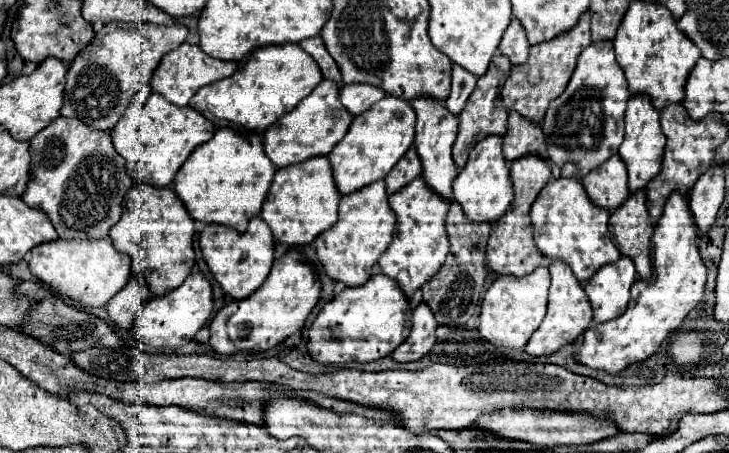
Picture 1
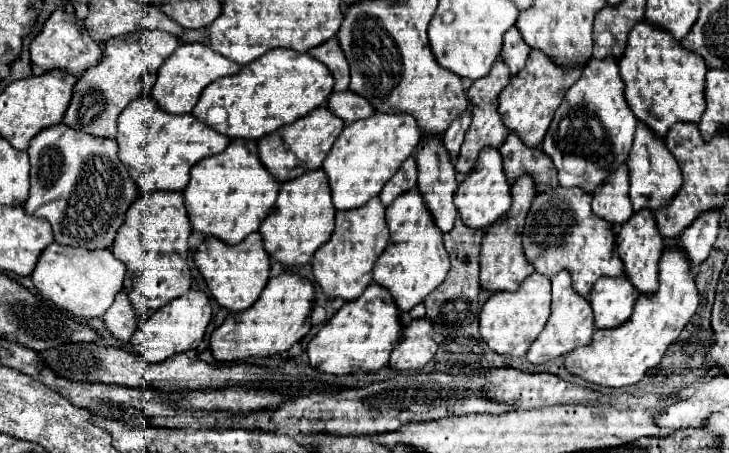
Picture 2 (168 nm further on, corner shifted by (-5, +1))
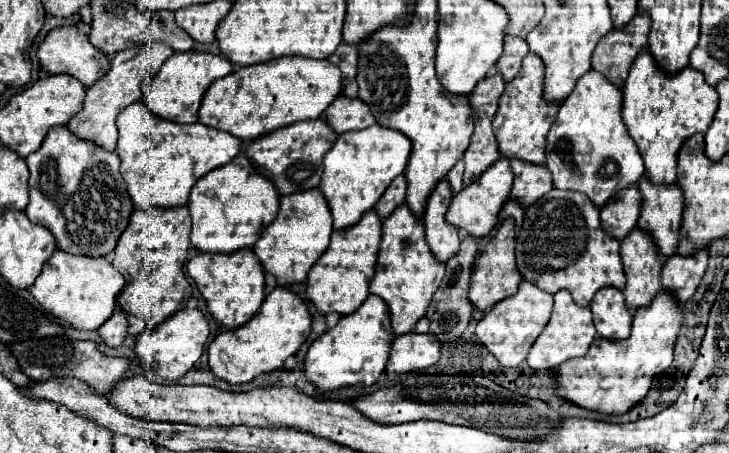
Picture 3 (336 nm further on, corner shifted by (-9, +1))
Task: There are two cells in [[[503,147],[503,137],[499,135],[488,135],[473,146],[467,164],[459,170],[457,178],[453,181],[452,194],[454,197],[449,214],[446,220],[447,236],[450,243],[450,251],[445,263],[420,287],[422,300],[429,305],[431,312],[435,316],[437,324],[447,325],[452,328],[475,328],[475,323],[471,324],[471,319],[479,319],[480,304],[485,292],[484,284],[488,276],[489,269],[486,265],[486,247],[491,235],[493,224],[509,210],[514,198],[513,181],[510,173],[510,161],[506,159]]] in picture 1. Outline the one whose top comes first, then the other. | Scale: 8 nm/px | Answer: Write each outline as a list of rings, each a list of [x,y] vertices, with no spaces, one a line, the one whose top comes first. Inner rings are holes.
[[[488,135],[473,146],[467,164],[459,170],[457,178],[453,181],[452,194],[454,201],[461,203],[466,217],[473,222],[489,222],[497,221],[505,215],[509,210],[511,202],[514,198],[513,181],[510,173],[510,161],[506,159],[503,147],[503,137],[499,135]]]
[[[454,201],[449,208],[446,220],[447,236],[450,251],[445,263],[420,287],[422,300],[429,305],[437,324],[452,328],[475,328],[471,319],[479,319],[480,304],[485,292],[484,284],[489,269],[486,265],[486,247],[493,224],[489,222],[473,222],[462,210],[461,203]]]

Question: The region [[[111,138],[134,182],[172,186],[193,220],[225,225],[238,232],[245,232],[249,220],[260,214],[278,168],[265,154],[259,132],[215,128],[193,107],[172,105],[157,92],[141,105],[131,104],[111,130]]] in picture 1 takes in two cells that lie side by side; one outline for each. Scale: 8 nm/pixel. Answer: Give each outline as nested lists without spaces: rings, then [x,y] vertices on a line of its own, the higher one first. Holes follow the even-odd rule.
[[[152,92],[145,103],[133,103],[129,106],[125,116],[111,130],[111,138],[134,182],[153,187],[170,187],[189,154],[197,145],[209,141],[215,130],[214,123],[193,107],[172,105],[160,93]]]
[[[231,127],[216,128],[209,141],[197,145],[181,165],[172,183],[193,220],[225,225],[245,232],[249,220],[260,214],[278,167],[265,154],[263,136],[235,131]]]

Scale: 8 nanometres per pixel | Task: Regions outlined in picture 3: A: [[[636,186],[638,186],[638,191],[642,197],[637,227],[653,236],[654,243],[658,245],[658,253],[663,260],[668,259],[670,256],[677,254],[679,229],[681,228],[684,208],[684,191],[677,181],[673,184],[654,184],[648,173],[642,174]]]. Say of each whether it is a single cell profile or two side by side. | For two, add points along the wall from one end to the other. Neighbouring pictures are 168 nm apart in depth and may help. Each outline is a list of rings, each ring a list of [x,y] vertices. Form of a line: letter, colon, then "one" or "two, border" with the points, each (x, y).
A: one

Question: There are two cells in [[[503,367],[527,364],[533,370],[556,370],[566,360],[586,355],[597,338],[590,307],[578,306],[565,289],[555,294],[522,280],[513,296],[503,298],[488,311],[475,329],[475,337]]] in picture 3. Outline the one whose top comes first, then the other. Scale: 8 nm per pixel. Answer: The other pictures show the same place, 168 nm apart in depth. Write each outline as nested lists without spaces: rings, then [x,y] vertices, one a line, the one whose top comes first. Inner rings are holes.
[[[523,279],[513,296],[503,298],[485,311],[484,316],[476,325],[474,338],[477,338],[479,343],[482,343],[483,347],[495,356],[501,366],[517,369],[526,364],[529,350],[548,324],[552,310],[553,294]]]
[[[565,289],[553,295],[553,310],[551,318],[544,330],[530,348],[526,364],[533,370],[556,370],[566,360],[586,355],[597,338],[593,315],[590,307],[578,306],[572,295]]]

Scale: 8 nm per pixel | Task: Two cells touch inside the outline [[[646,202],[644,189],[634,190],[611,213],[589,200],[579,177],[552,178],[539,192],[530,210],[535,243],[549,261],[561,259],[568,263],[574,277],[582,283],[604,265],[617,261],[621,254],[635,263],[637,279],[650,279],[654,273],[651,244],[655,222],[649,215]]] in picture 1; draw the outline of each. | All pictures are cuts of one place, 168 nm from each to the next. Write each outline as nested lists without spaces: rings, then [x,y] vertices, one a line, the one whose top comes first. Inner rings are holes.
[[[579,177],[552,178],[539,192],[530,210],[537,248],[549,261],[561,259],[568,263],[574,277],[584,283],[604,265],[614,263],[621,257],[609,232],[610,214],[610,211],[598,207],[589,200]]]
[[[638,189],[630,192],[625,202],[618,205],[617,209],[613,209],[610,214],[608,227],[610,235],[612,235],[616,247],[622,255],[630,257],[635,263],[637,270],[637,279],[646,280],[653,276],[652,264],[652,235],[655,222],[652,220],[646,206],[647,195],[644,189]]]

